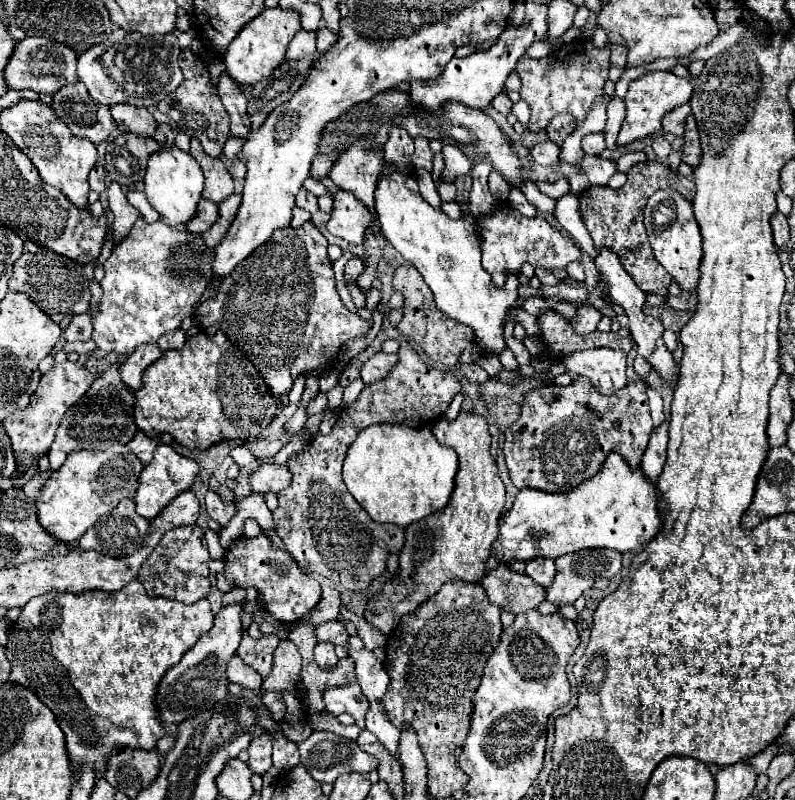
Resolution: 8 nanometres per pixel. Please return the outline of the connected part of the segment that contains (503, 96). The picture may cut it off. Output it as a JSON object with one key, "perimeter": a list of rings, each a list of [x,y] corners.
{"perimeter":[[[501,91],[501,93],[497,93],[497,95],[495,95],[495,99],[491,101],[491,105],[493,105],[499,113],[509,115],[509,113],[511,113],[511,105],[513,105],[513,103],[511,103],[511,99],[507,97],[507,93],[503,93],[503,91]]]}

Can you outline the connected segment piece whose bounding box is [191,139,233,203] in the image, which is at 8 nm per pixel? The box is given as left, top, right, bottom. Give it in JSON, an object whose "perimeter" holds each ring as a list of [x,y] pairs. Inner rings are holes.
{"perimeter":[[[191,139],[191,155],[197,159],[197,163],[205,173],[203,197],[211,199],[213,203],[221,203],[223,199],[227,199],[233,193],[233,177],[225,169],[223,161],[209,157],[203,151],[201,141],[195,141],[195,139]]]}

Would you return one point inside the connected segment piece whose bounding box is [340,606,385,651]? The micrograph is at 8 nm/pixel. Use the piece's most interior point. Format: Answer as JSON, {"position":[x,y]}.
{"position":[373,638]}

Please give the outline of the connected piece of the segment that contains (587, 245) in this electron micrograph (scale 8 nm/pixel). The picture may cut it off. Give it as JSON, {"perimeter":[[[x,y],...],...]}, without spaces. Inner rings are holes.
{"perimeter":[[[567,193],[567,195],[559,197],[553,215],[559,221],[559,225],[575,239],[575,243],[581,247],[581,251],[585,251],[587,255],[593,257],[595,255],[595,247],[593,247],[593,241],[591,241],[591,237],[587,233],[583,217],[579,213],[577,195],[575,193]]]}

